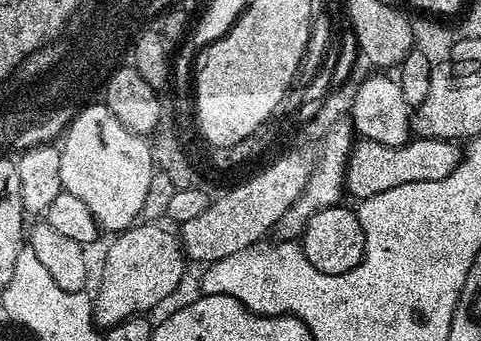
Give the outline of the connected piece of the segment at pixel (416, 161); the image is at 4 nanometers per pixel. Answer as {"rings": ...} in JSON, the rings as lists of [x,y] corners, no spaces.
{"rings":[[[415,137],[401,147],[389,147],[373,139],[359,139],[352,144],[351,154],[347,157],[347,179],[345,189],[355,199],[364,201],[381,191],[390,191],[392,187],[401,187],[401,183],[419,183],[445,179],[458,167],[461,149],[454,141]]]}

